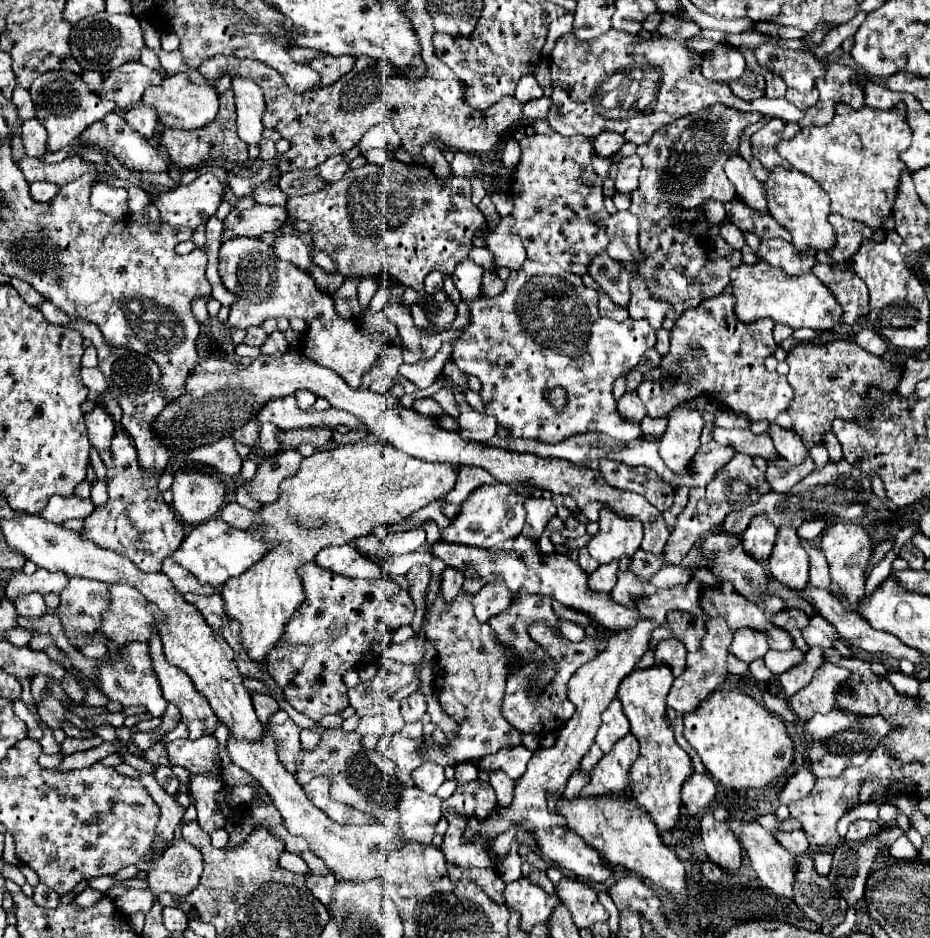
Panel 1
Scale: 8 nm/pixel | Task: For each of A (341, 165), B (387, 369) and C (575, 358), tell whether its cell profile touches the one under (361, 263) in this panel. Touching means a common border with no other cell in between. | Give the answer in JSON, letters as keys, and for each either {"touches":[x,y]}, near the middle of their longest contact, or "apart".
{"A":{"touches":[340,178]},"B":"apart","C":{"touches":[456,264]}}

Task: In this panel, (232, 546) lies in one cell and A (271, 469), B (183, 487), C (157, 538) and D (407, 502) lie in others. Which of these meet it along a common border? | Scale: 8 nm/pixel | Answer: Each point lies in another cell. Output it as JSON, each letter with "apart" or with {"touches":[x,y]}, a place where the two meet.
{"A":"apart","B":{"touches":[203,521]},"C":{"touches":[180,544]},"D":{"touches":[254,562]}}

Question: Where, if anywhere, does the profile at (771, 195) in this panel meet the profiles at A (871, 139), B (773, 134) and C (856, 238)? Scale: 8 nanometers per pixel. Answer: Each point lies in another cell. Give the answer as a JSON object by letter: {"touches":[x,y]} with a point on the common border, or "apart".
{"A":{"touches":[815,180]},"B":{"touches":[776,165]},"C":{"touches":[833,232]}}

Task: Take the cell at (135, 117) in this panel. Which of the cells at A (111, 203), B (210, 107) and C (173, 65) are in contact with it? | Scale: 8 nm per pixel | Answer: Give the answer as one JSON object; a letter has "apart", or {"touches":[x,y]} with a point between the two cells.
{"A":"apart","B":{"touches":[154,109]},"C":"apart"}

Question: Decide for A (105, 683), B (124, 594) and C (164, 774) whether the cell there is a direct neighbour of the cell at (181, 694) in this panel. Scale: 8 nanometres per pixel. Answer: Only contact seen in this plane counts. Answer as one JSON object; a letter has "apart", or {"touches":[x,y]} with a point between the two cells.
{"A":{"touches":[154,674]},"B":{"touches":[150,636]},"C":"apart"}

